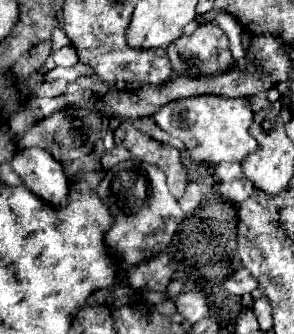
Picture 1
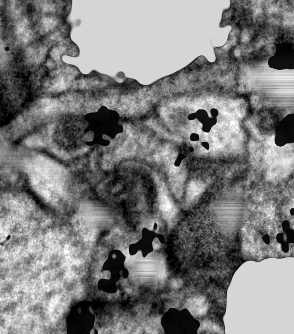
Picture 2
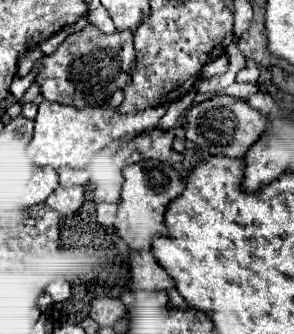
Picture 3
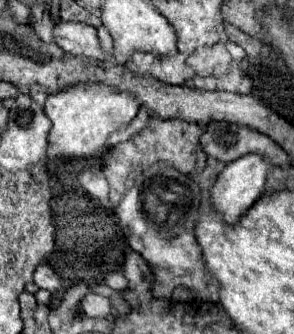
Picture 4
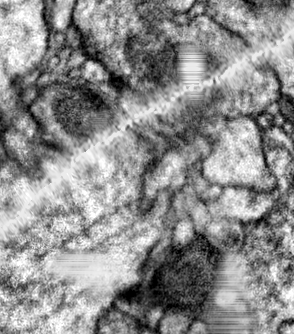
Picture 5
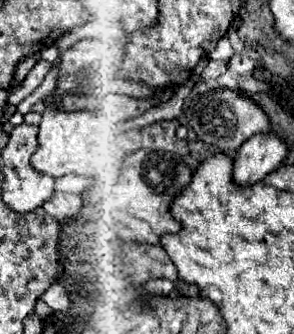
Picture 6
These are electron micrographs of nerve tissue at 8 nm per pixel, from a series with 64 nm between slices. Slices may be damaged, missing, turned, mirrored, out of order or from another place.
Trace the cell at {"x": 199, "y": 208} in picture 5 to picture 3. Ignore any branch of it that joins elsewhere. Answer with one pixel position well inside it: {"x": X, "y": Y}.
{"x": 107, "y": 191}

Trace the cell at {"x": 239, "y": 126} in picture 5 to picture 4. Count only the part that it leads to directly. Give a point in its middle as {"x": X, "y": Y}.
{"x": 82, "y": 117}

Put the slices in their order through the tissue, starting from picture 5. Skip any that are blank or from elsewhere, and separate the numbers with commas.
5, 3, 6, 1, 2, 4

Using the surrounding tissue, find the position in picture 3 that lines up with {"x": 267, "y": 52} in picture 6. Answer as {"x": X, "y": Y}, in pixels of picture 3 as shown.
{"x": 267, "y": 63}

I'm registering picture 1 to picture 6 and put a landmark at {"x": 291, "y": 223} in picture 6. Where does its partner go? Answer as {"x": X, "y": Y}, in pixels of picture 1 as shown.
{"x": 2, "y": 234}

